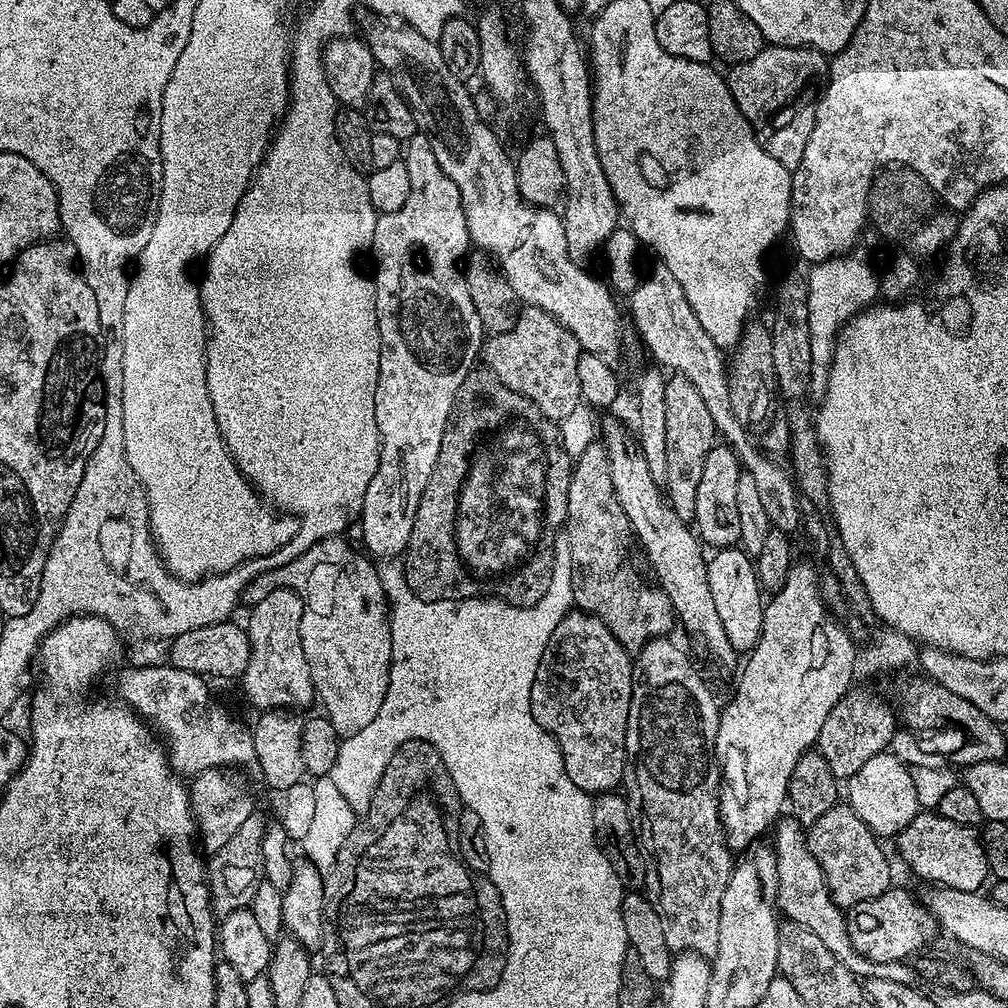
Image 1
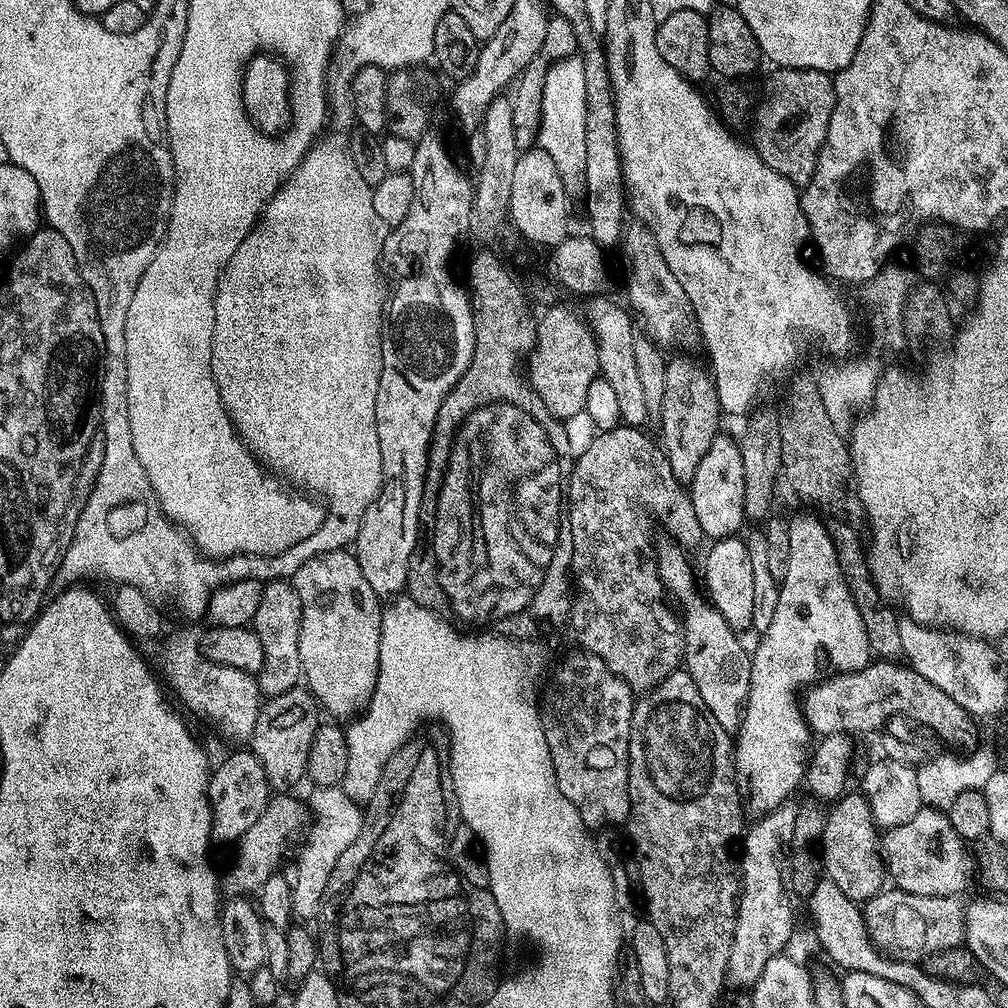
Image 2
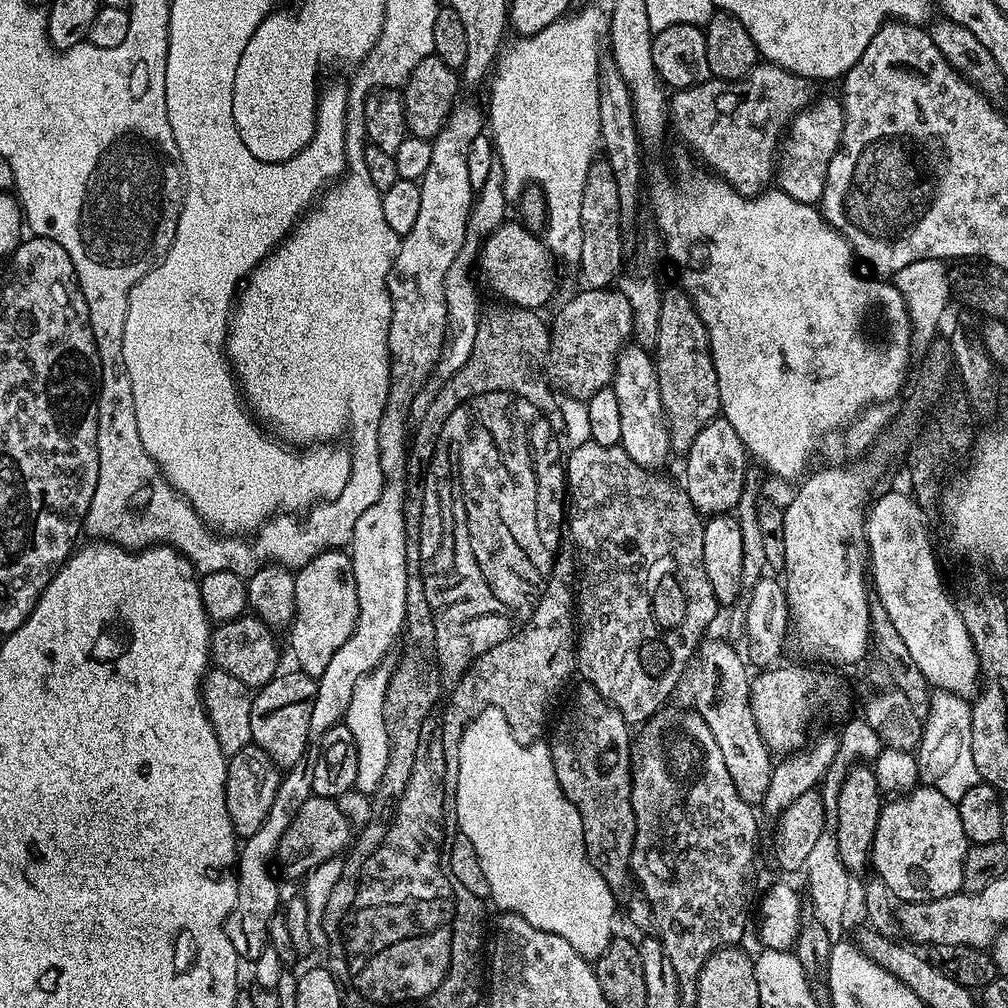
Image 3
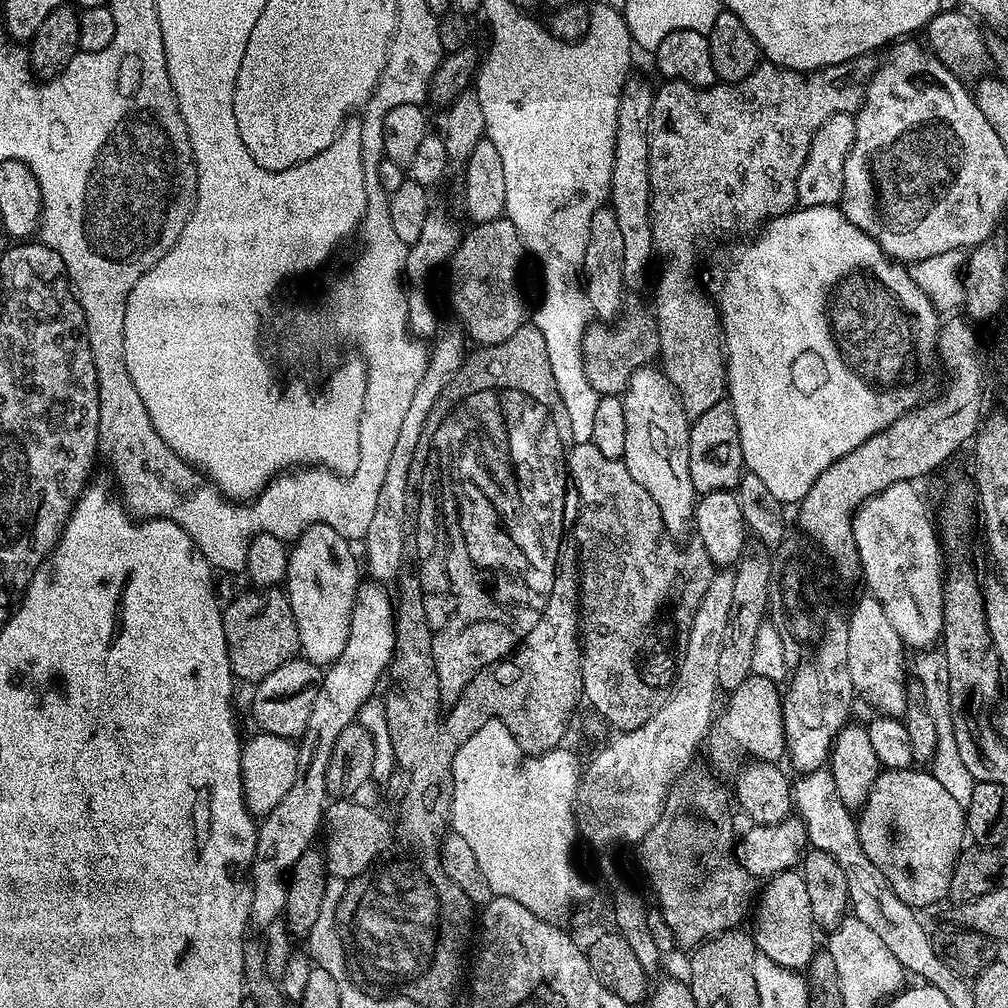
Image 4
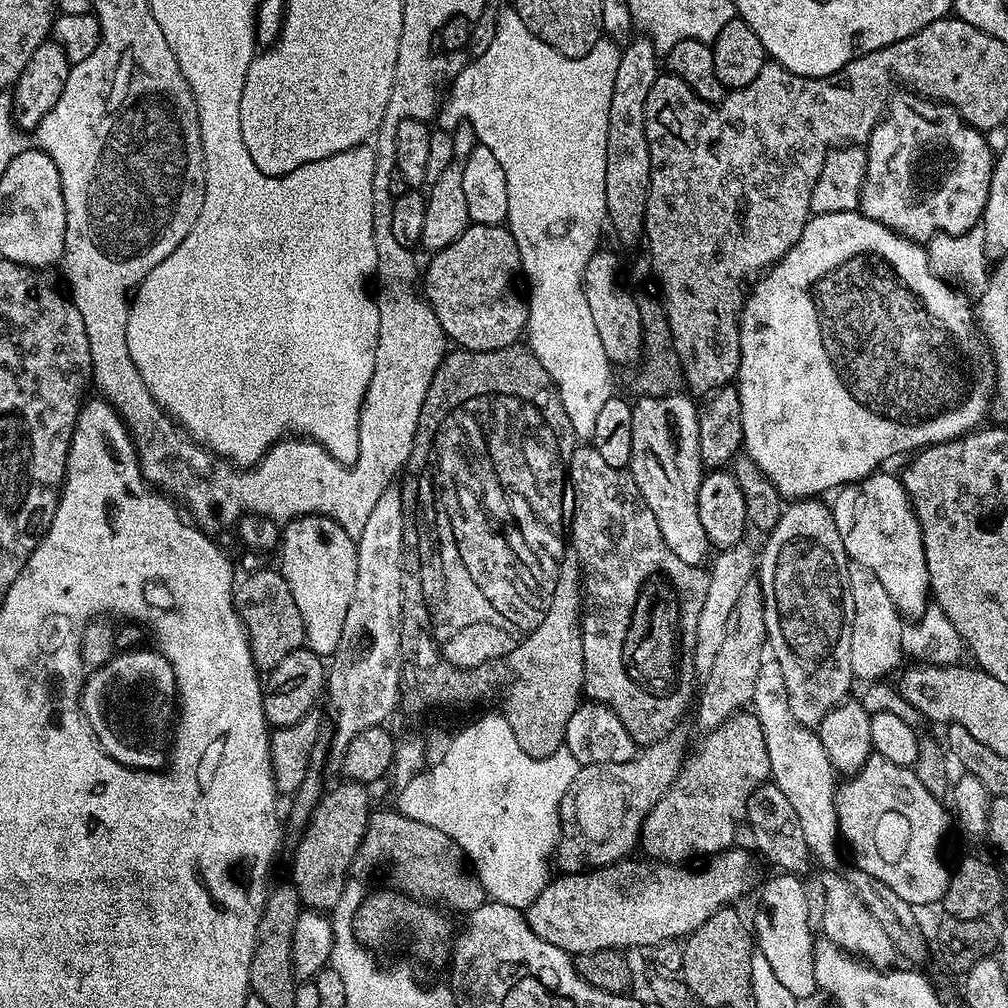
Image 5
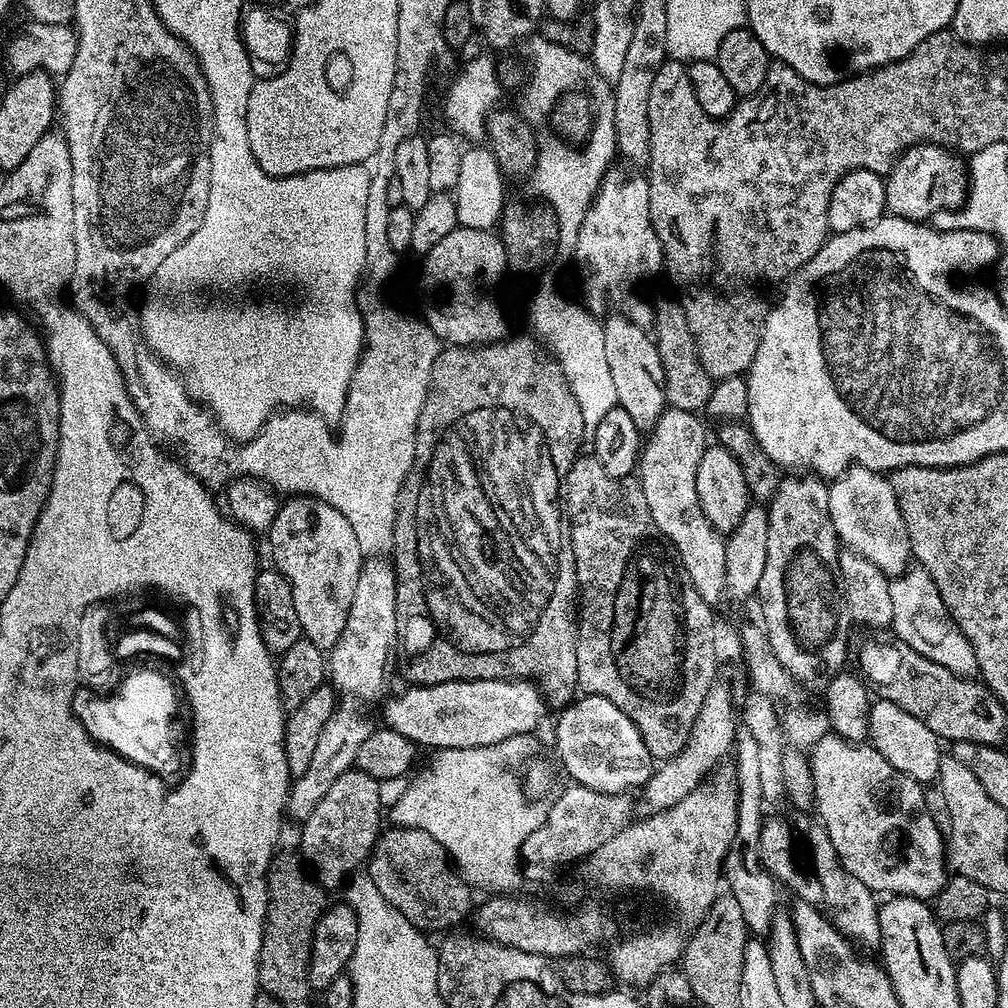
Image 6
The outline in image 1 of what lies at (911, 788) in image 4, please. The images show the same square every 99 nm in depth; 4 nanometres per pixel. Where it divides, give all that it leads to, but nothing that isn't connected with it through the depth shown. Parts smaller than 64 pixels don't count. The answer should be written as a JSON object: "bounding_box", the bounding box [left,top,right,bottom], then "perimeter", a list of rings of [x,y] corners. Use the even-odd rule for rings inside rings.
{"bounding_box":[900,810,990,892],"perimeter":[[[932,810],[921,811],[900,831],[900,856],[933,885],[967,892],[980,892],[984,879],[989,879],[990,869],[984,845],[976,828],[967,828]]]}

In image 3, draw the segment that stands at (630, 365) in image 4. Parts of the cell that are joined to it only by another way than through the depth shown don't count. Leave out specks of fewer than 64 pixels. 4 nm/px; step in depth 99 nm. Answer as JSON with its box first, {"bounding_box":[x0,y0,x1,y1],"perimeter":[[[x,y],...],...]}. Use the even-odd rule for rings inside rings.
{"bounding_box":[550,287,633,398],"perimeter":[[[615,287],[585,288],[568,301],[551,325],[550,360],[556,363],[556,376],[572,398],[587,398],[609,387],[616,375],[616,358],[633,339],[632,311],[626,294]]]}

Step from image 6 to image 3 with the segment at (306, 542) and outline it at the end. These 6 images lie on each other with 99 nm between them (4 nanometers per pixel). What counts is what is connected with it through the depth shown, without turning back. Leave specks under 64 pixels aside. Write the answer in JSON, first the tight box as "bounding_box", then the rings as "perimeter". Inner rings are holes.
{"bounding_box":[292,550,358,678],"perimeter":[[[344,550],[319,553],[304,568],[295,573],[296,614],[292,618],[292,652],[299,671],[319,678],[326,662],[334,658],[334,650],[350,638],[358,618],[358,590],[354,582],[352,557]]]}

